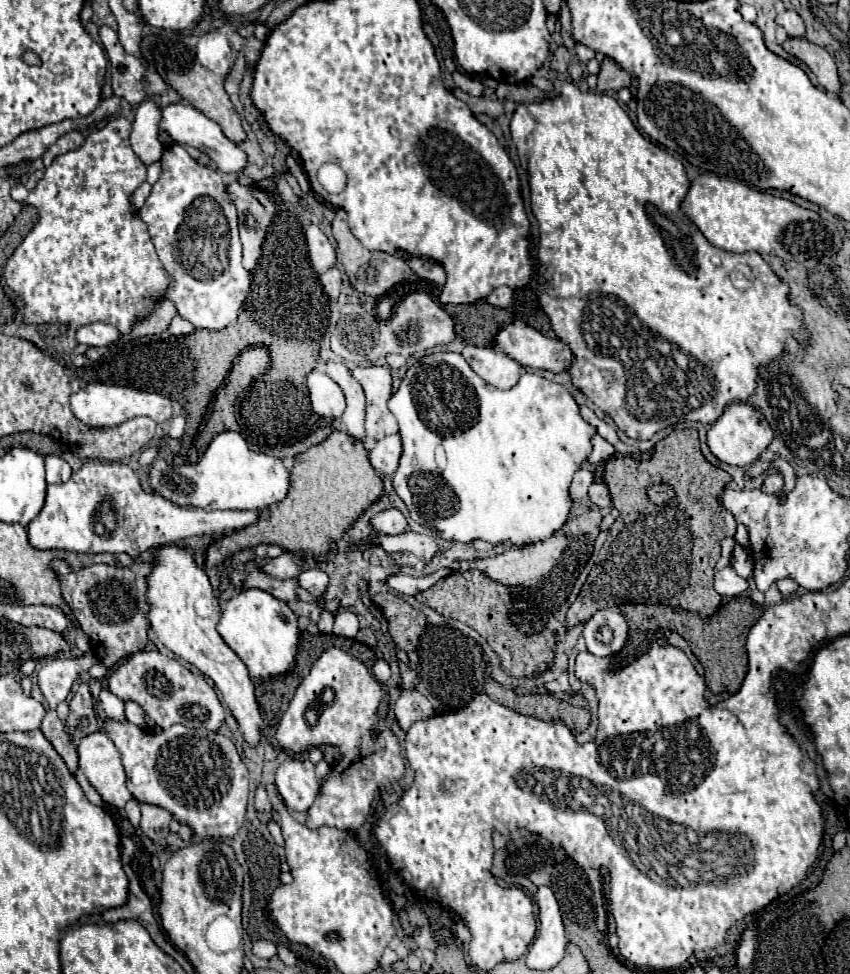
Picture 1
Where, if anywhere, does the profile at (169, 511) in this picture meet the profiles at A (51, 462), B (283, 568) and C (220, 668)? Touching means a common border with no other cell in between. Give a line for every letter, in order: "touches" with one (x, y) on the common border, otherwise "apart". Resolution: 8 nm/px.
A: touches (61, 481)
B: apart
C: touches (165, 545)

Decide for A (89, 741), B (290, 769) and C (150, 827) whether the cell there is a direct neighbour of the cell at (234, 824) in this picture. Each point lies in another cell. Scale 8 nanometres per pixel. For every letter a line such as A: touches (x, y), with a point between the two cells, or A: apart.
A: touches (121, 760)
B: apart
C: touches (158, 805)

